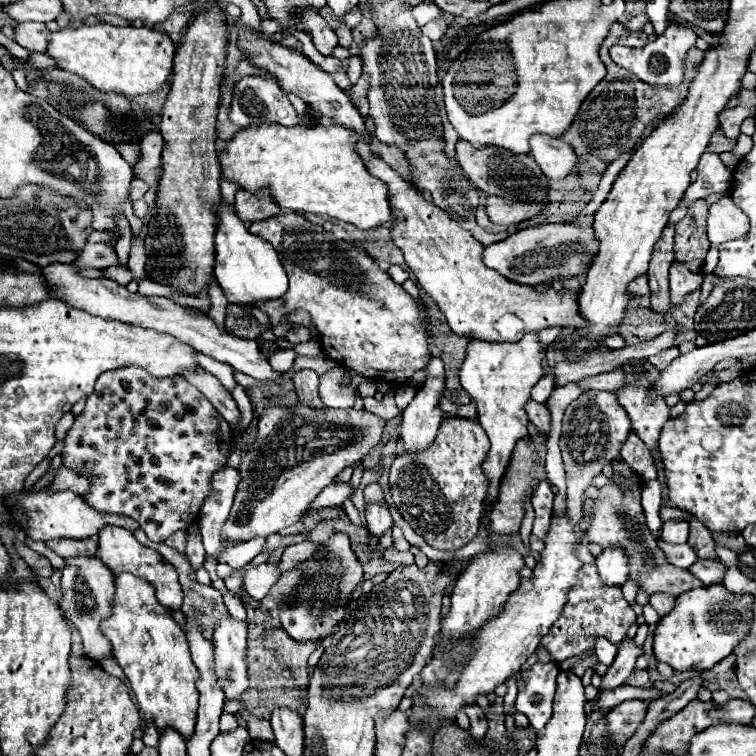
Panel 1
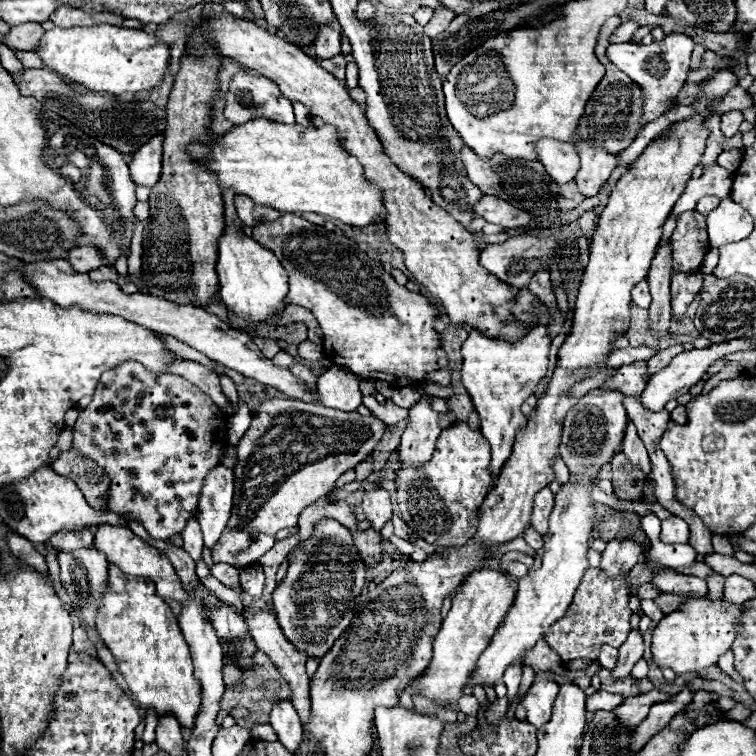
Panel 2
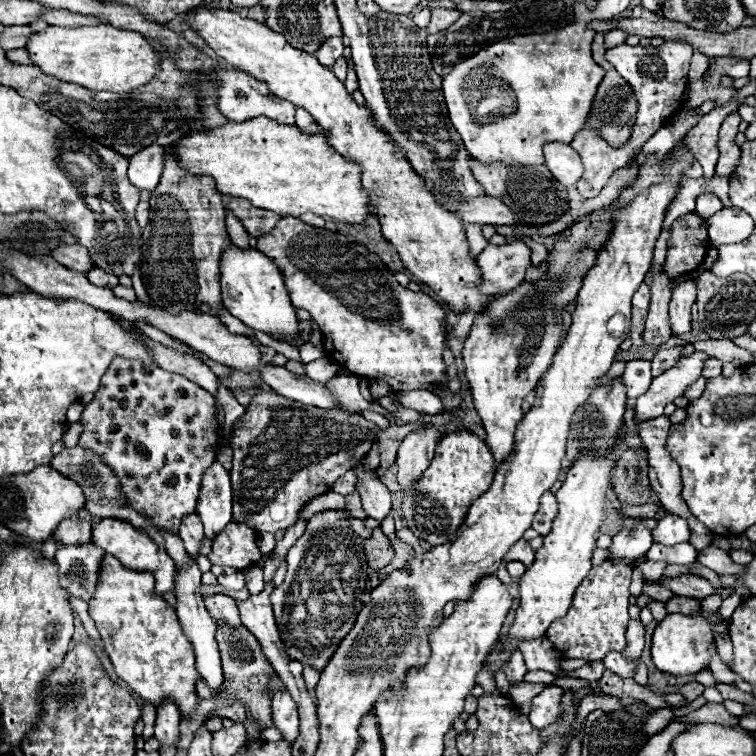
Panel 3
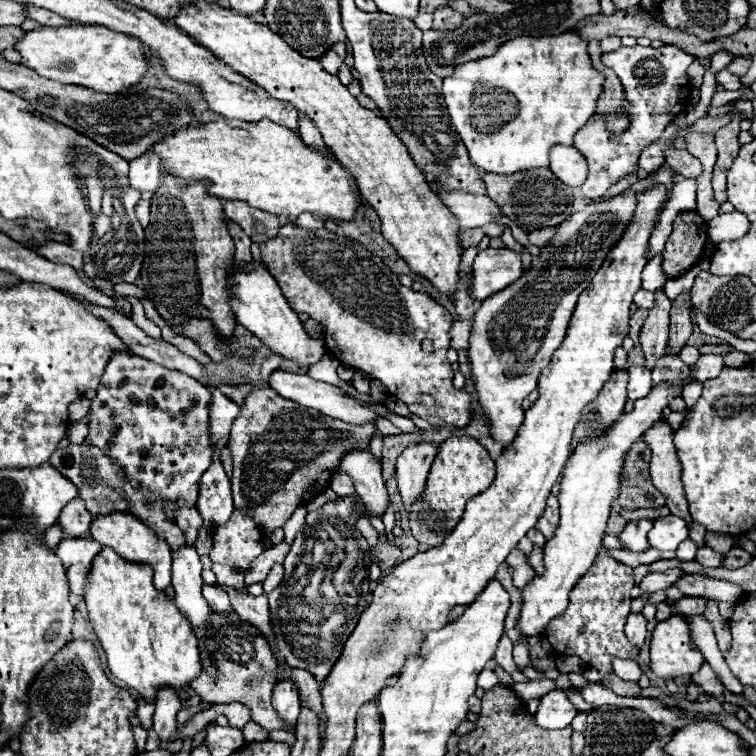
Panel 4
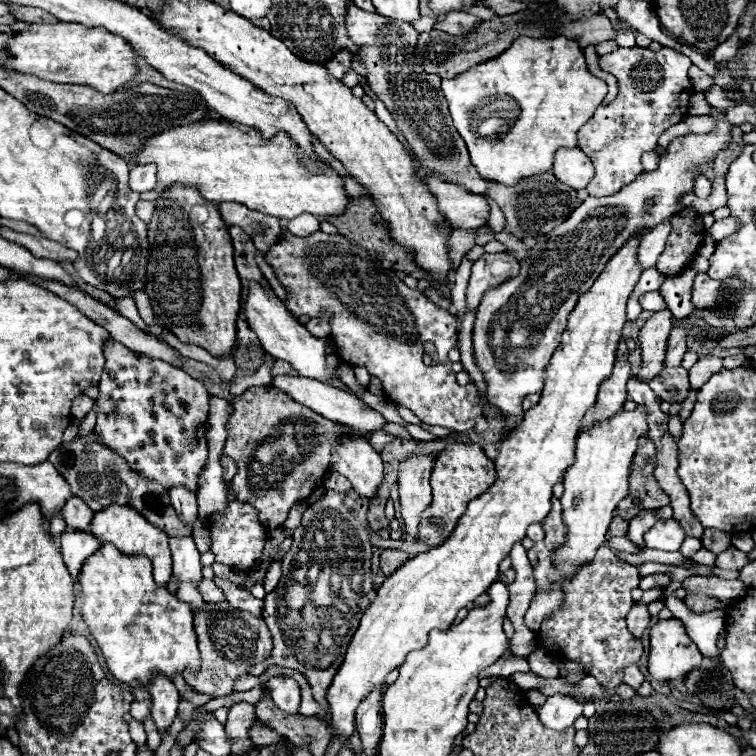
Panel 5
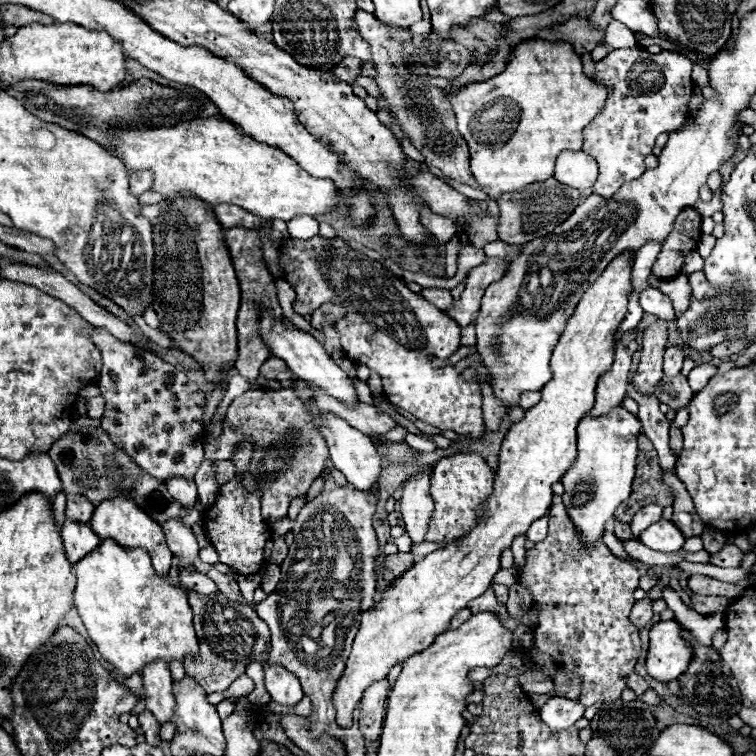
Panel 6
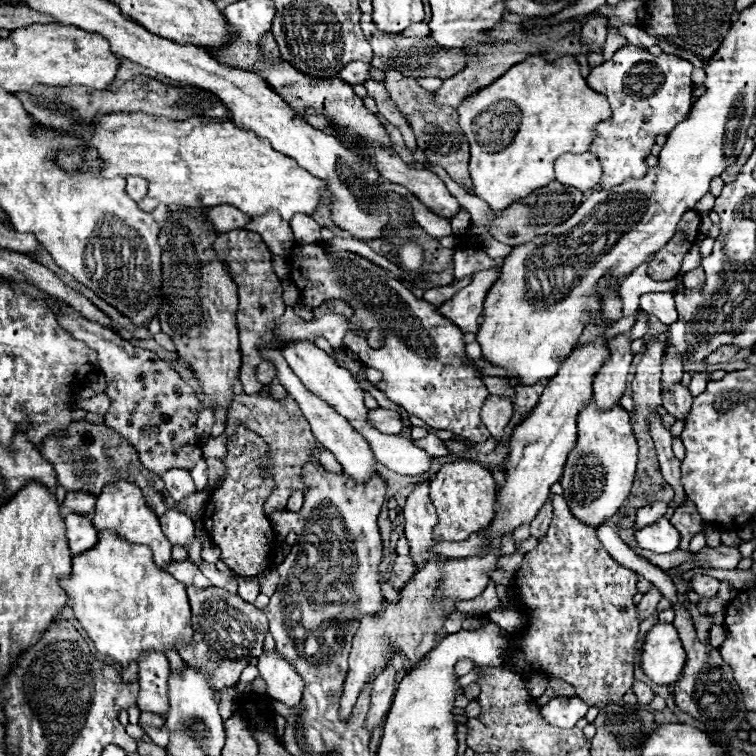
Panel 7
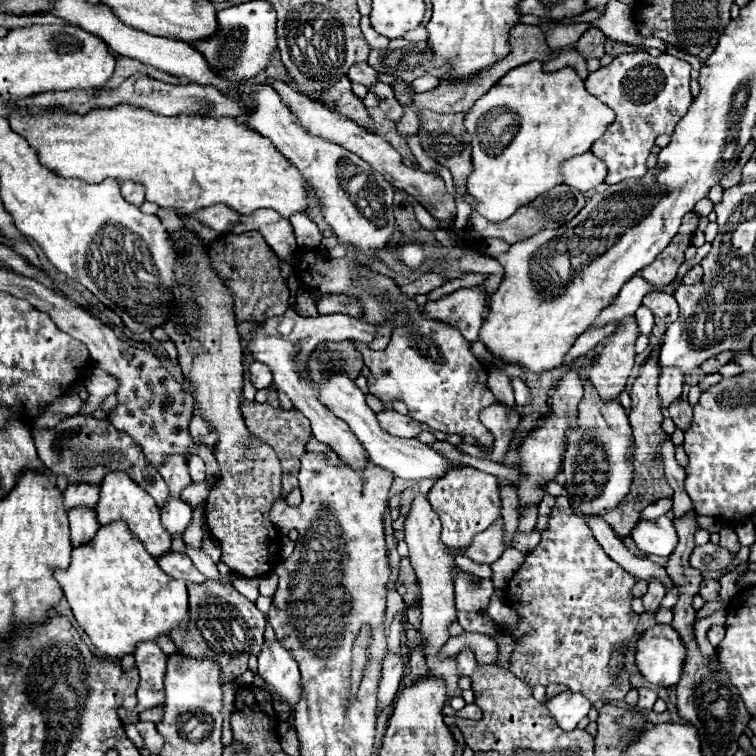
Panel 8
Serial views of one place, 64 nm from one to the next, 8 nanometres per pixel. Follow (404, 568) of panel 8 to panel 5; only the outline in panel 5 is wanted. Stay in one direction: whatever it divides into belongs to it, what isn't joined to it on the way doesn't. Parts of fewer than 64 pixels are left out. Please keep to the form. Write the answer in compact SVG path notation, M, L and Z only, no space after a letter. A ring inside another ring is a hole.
M384 548L380 550L380 570L390 576L394 570L398 570L410 556L402 550L394 550L394 548Z

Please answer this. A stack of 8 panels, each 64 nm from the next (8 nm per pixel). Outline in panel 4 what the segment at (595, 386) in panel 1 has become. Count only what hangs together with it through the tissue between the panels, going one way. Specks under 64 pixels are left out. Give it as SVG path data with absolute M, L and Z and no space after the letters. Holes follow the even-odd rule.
M634 364L628 368L628 376L630 376L630 398L644 398L652 388L650 370L642 364Z

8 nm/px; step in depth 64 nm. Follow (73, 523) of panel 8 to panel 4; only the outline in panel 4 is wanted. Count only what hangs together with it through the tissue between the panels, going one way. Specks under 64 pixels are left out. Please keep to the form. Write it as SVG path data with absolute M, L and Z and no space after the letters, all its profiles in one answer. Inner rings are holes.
M64 538L58 544L56 556L62 560L62 566L66 570L66 582L72 594L86 594L90 566L100 550L102 546L98 542L92 542L90 538Z

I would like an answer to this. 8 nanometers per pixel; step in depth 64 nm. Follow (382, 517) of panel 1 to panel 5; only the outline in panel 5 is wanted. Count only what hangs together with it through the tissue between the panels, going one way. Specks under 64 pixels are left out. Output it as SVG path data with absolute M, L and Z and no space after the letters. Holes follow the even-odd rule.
M342 438L332 452L332 470L346 476L360 496L376 500L382 484L382 460L368 440Z

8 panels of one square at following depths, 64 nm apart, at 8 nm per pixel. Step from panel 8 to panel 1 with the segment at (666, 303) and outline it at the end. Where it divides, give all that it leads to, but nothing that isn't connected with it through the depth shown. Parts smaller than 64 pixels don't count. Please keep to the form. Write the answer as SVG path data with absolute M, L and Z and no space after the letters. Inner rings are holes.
M642 274L640 278L634 278L632 282L628 282L628 290L630 290L632 294L640 294L640 296L648 298L648 296L650 296L650 288L648 288L648 276L646 276L646 274Z

